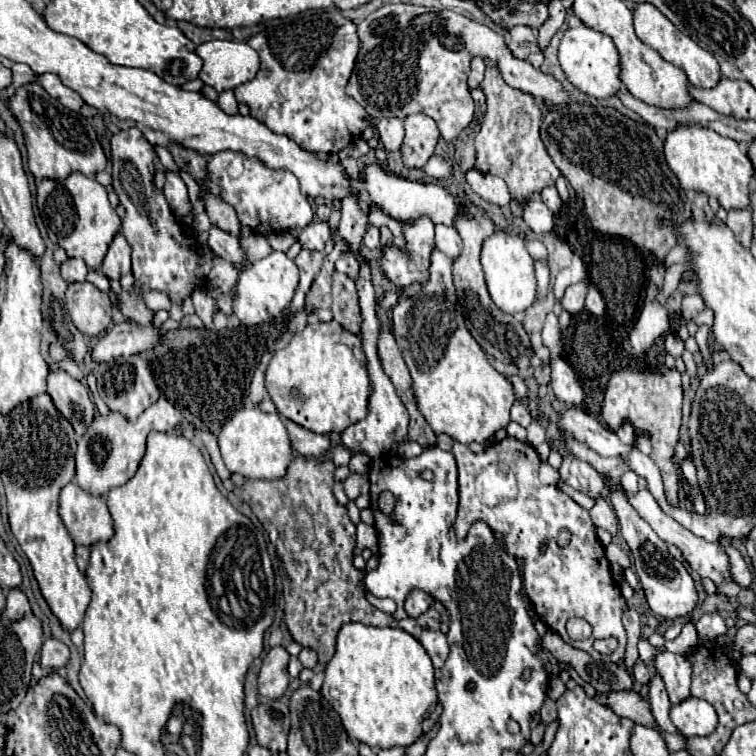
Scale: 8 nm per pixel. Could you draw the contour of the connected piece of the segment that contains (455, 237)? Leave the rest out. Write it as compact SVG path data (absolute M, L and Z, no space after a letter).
M437 224L435 226L435 246L449 258L455 260L461 254L461 238L455 228Z

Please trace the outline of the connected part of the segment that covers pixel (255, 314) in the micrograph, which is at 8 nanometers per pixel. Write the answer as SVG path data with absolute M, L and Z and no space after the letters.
M273 252L263 260L251 262L239 272L239 282L235 284L235 304L233 312L243 326L259 326L283 314L291 304L299 284L299 268L283 252Z

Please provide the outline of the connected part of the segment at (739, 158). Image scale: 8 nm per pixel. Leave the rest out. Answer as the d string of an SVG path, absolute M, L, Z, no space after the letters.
M681 126L669 132L665 140L665 156L669 168L679 178L685 190L695 190L695 192L705 192L709 196L715 196L727 212L749 208L751 204L749 184L755 178L753 164L735 140L725 138L709 128Z

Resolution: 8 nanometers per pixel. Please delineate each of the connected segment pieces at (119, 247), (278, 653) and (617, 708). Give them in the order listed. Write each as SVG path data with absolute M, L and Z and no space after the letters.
M117 234L101 264L101 274L111 280L119 280L123 274L129 274L129 272L131 272L131 248L125 236Z
M275 646L263 660L259 672L259 696L265 698L281 698L289 686L289 654L283 646Z
M609 690L609 692L597 692L595 700L607 708L611 708L615 714L631 718L635 724L649 726L661 732L659 724L653 718L649 700L635 690Z

